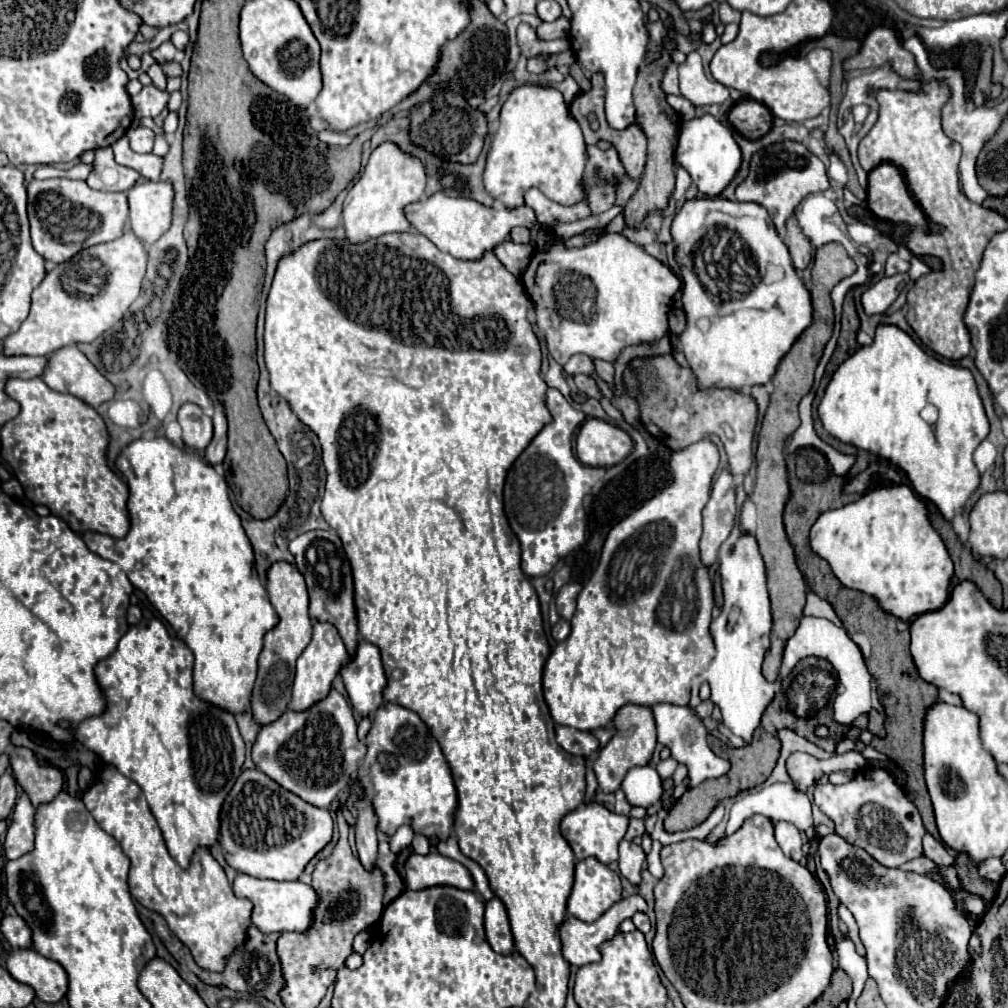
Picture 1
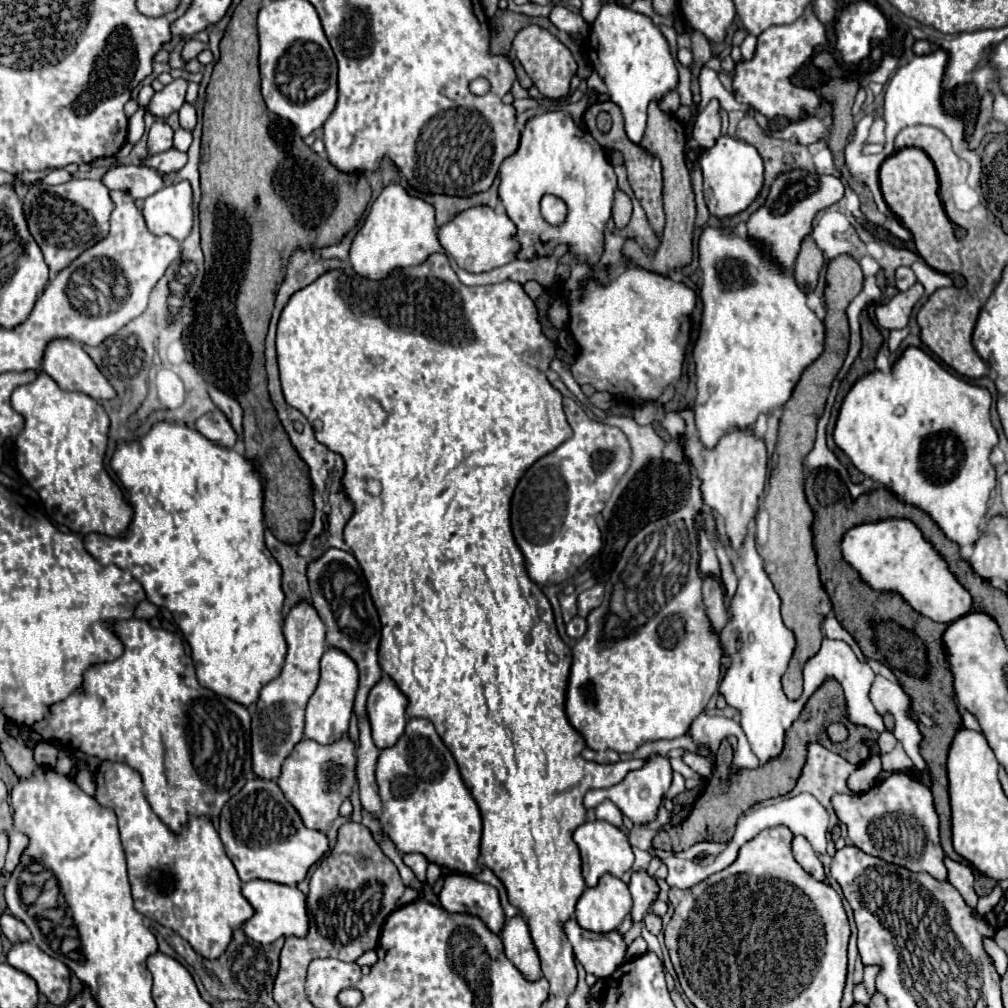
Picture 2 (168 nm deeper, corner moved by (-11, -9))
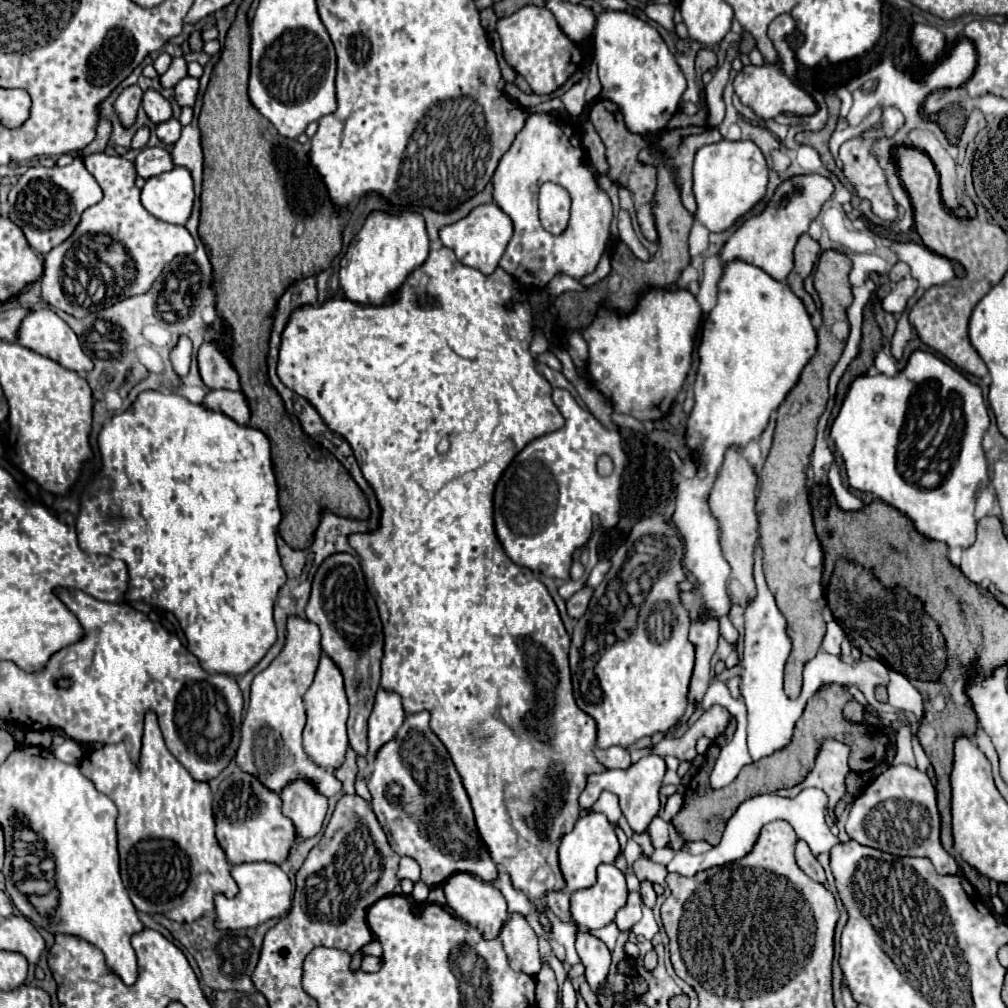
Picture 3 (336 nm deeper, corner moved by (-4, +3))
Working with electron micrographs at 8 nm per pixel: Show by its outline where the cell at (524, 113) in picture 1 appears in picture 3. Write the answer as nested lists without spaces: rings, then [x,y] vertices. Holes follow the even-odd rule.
[[[532,114],[510,150],[502,156],[492,178],[494,202],[514,222],[514,236],[500,260],[500,268],[516,278],[520,290],[544,288],[560,272],[580,280],[596,270],[610,238],[612,204],[606,192],[598,186],[594,172],[594,166],[586,162],[580,134],[556,122],[550,114]],[[544,182],[560,184],[572,196],[570,224],[560,236],[540,228],[538,188]]]

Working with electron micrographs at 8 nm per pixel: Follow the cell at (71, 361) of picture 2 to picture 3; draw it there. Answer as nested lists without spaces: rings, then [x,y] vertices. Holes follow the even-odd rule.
[[[36,308],[24,316],[24,320],[20,322],[20,328],[18,328],[18,344],[34,350],[46,358],[56,360],[58,364],[62,364],[68,370],[74,370],[80,374],[92,370],[92,360],[88,360],[88,356],[80,348],[80,342],[76,338],[76,334],[72,332],[72,328],[50,308]]]

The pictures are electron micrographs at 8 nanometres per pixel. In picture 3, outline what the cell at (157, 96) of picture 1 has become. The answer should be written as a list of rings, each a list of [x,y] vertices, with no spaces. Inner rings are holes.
[[[174,58],[168,72],[160,76],[160,82],[164,88],[174,88],[184,76],[188,74],[188,64],[184,58]]]

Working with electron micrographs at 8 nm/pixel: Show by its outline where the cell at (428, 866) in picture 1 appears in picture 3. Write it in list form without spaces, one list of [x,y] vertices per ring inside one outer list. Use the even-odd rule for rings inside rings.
[[[454,874],[444,882],[444,894],[448,900],[448,906],[456,912],[458,918],[466,920],[470,926],[478,928],[484,940],[494,940],[498,938],[502,926],[508,920],[508,910],[506,910],[506,900],[504,896],[492,886],[486,884],[484,880],[472,876],[472,874]]]

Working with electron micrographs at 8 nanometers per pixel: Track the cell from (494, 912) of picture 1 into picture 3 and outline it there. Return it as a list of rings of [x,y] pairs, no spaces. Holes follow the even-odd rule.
[[[512,914],[512,918],[504,924],[500,932],[500,940],[508,954],[508,962],[514,970],[524,974],[538,974],[542,968],[538,936],[530,928],[524,916]]]

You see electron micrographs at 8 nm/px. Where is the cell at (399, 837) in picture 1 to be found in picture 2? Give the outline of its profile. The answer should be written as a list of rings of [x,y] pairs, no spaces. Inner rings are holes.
[[[413,852],[413,854],[405,854],[403,856],[403,862],[413,870],[413,874],[417,876],[417,880],[425,880],[425,870],[427,870],[427,858],[423,856],[423,854],[417,854],[417,852]]]

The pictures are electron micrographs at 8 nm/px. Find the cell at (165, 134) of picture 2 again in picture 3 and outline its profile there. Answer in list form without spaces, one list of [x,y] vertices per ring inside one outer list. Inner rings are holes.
[[[148,88],[144,92],[144,98],[142,98],[142,108],[146,110],[148,118],[154,122],[154,124],[160,124],[164,120],[168,120],[172,116],[172,106],[170,102],[156,90]]]

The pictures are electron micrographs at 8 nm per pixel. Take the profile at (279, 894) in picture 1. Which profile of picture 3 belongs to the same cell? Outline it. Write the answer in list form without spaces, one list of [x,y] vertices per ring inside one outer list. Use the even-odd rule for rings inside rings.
[[[252,862],[252,864],[236,864],[230,870],[232,878],[238,884],[238,894],[234,898],[226,898],[218,894],[214,898],[214,912],[216,920],[214,926],[218,930],[242,930],[242,928],[256,928],[258,924],[284,916],[290,908],[292,884],[288,876],[280,870],[280,866],[270,862]]]

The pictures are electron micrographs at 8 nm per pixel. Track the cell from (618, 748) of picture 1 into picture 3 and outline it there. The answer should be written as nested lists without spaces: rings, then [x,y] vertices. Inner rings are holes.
[[[646,756],[640,762],[632,764],[632,768],[628,770],[610,770],[610,772],[600,772],[600,774],[592,774],[588,778],[586,790],[580,794],[580,806],[582,808],[592,808],[592,804],[600,798],[600,794],[604,790],[616,794],[620,798],[620,808],[632,828],[632,832],[636,834],[644,834],[652,822],[652,818],[658,814],[660,810],[660,786],[662,786],[662,778],[666,772],[666,764],[660,756]]]

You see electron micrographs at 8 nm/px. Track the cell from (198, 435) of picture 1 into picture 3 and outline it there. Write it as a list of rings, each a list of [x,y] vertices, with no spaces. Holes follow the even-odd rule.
[[[210,390],[208,396],[202,400],[202,404],[206,408],[220,410],[226,416],[232,416],[232,420],[236,420],[238,424],[248,424],[248,420],[250,420],[250,406],[240,390],[238,392]]]

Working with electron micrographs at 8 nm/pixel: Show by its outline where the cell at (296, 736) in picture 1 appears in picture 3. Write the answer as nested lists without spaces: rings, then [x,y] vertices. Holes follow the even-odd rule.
[[[296,780],[296,784],[288,784],[282,798],[282,814],[292,820],[296,834],[302,840],[316,836],[322,830],[328,800],[312,788],[312,784],[304,784],[304,780]]]

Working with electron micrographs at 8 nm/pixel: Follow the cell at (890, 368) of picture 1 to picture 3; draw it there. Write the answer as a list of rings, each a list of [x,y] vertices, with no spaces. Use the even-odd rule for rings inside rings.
[[[916,350],[896,378],[884,374],[856,378],[832,424],[830,436],[844,458],[850,488],[870,492],[874,498],[902,512],[924,538],[944,542],[948,548],[968,548],[976,540],[976,494],[988,486],[988,462],[982,450],[982,436],[986,430],[988,410],[982,390],[944,360],[930,352]]]

